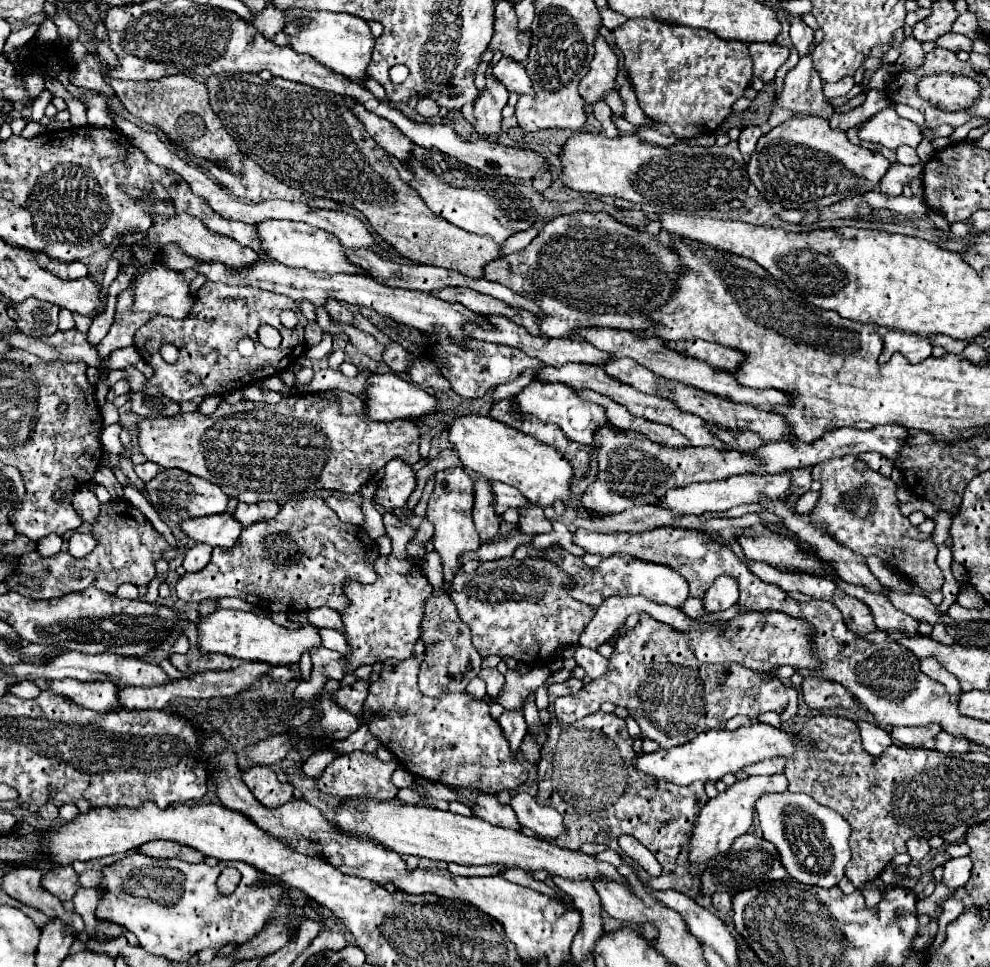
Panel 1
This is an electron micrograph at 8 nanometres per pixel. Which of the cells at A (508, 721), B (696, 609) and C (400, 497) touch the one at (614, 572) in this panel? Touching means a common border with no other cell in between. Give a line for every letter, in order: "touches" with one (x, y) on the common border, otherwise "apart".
A: apart
B: touches (683, 602)
C: apart

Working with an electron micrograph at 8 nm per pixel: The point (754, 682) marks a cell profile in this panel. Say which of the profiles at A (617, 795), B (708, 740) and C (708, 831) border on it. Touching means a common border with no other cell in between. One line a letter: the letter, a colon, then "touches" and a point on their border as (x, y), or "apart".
A: touches (555, 701)
B: touches (704, 731)
C: apart

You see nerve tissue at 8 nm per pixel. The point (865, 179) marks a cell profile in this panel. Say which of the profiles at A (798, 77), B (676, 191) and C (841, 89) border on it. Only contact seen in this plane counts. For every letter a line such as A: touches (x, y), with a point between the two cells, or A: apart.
A: touches (812, 115)
B: touches (747, 173)
C: apart

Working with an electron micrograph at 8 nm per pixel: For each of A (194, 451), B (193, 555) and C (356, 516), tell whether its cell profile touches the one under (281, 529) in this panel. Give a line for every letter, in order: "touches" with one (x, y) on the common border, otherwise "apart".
A: touches (288, 501)
B: touches (204, 566)
C: touches (339, 517)

